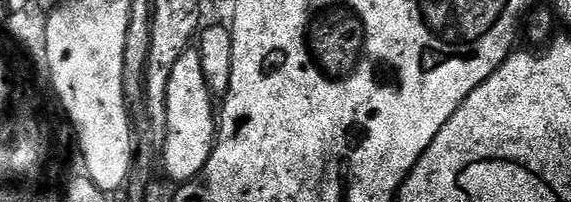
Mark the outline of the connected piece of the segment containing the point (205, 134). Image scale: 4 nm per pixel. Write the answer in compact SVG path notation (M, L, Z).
M189 48L183 51L176 61L176 66L172 68L171 79L167 86L167 140L160 151L162 166L166 169L168 177L174 184L191 182L198 177L198 173L208 164L208 156L214 151L216 141L216 106L212 103L212 95L208 84L204 80L204 68L200 68L200 56L197 49Z

